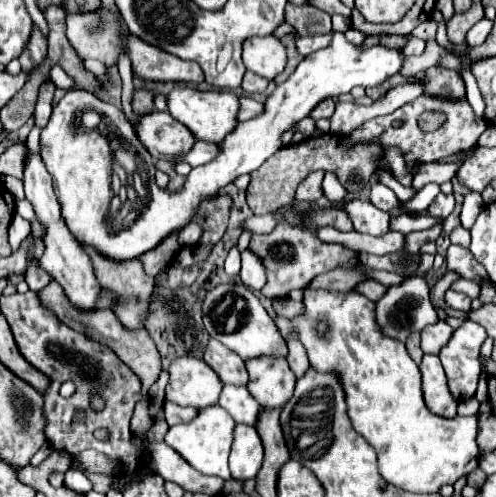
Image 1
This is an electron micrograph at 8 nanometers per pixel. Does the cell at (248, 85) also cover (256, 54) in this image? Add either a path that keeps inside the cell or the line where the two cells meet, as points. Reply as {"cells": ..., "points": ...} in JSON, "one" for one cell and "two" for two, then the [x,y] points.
{"cells":"two","points":[[246,71],[254,72],[257,76],[261,76],[261,78],[266,78],[270,81]]}

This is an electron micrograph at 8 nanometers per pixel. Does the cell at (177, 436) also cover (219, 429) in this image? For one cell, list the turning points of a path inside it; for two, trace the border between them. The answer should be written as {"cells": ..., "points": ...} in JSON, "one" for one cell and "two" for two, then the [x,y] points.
{"cells":"one","points":[[199,437]]}

